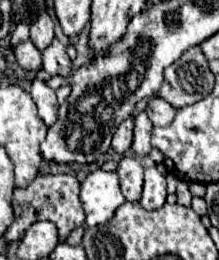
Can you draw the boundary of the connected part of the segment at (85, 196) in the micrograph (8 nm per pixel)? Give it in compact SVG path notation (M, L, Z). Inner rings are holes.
M95 169L85 177L81 183L79 199L87 215L87 227L107 223L113 217L115 209L125 203L125 197L119 189L119 177L103 169Z

